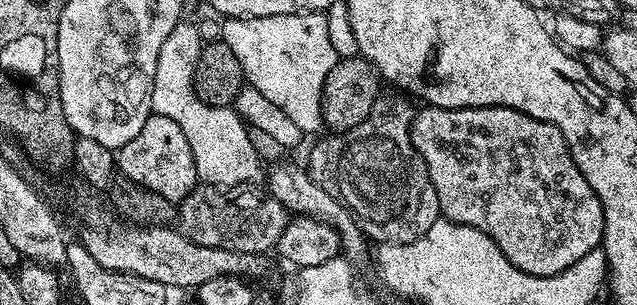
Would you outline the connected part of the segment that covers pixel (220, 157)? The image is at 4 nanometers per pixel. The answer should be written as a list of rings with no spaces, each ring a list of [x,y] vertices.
[[[179,21],[176,29],[168,33],[164,45],[160,45],[151,112],[172,117],[172,121],[176,121],[180,129],[184,129],[184,137],[188,137],[188,145],[192,145],[192,157],[196,161],[198,178],[202,183],[212,183],[216,187],[253,184],[253,179],[262,171],[263,156],[254,147],[247,124],[233,106],[213,107],[196,93],[194,74],[204,38],[192,24],[186,22]]]

